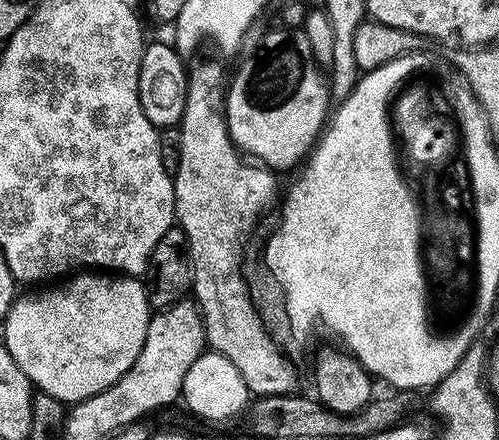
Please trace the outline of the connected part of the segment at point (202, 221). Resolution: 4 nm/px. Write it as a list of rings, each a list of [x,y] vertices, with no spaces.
[[[199,60],[195,65],[190,65],[187,72],[187,101],[185,102],[185,114],[181,123],[178,125],[179,141],[181,142],[181,162],[177,166],[177,170],[173,173],[175,181],[175,224],[185,234],[185,238],[189,242],[189,258],[191,259],[191,292],[193,293],[194,303],[197,305],[200,314],[203,316],[203,326],[207,335],[207,348],[210,351],[221,354],[225,358],[229,358],[229,362],[233,362],[233,366],[237,366],[237,374],[241,374],[241,378],[245,382],[248,393],[254,394],[256,397],[261,396],[282,396],[291,394],[296,391],[295,383],[298,382],[299,376],[295,373],[295,368],[291,365],[291,360],[287,356],[279,353],[279,348],[275,345],[275,340],[269,333],[263,329],[263,320],[259,317],[259,312],[255,309],[255,304],[251,301],[251,296],[247,293],[247,284],[243,281],[243,243],[247,240],[247,232],[251,232],[255,228],[255,223],[263,216],[263,211],[276,200],[281,192],[281,184],[275,181],[276,173],[266,166],[251,166],[255,168],[246,168],[243,165],[244,157],[241,155],[234,142],[231,141],[231,135],[227,129],[227,117],[225,115],[225,76],[223,80],[223,64],[219,60]]]

